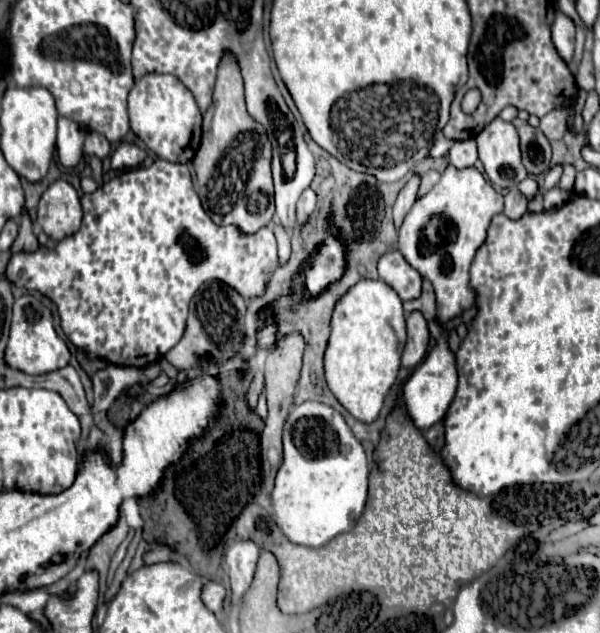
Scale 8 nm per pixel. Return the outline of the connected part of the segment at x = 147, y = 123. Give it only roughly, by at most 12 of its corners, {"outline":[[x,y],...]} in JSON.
{"outline":[[144,75],[132,131],[160,159],[190,163],[202,113],[174,75]]}

